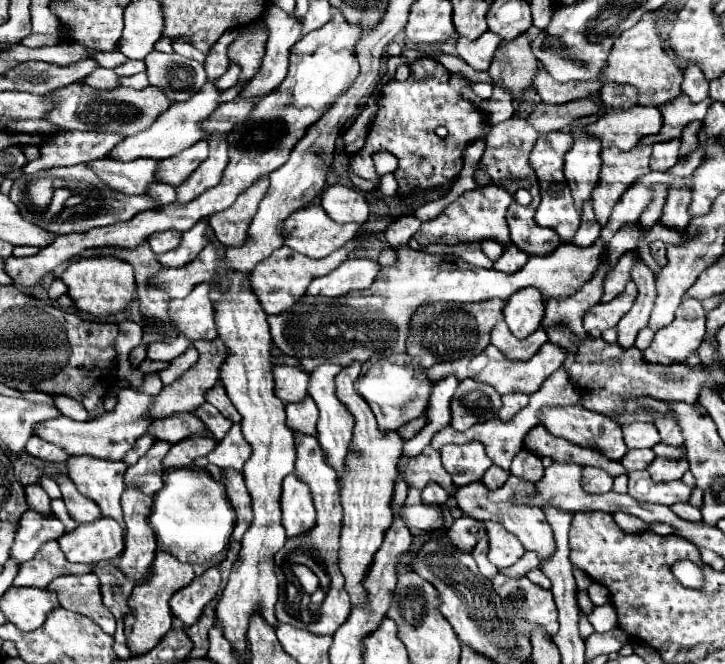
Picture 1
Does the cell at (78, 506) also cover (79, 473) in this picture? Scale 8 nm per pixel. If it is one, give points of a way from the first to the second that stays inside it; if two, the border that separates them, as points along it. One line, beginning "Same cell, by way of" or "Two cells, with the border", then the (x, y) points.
Two cells, with the border (65, 472), (83, 496), (91, 498), (92, 501), (96, 502), (96, 505), (101, 509), (102, 517)

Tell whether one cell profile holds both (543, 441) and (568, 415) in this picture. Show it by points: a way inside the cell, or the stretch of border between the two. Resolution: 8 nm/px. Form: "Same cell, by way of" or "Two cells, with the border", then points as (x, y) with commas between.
Two cells, with the border (538, 425), (544, 426), (553, 436), (564, 438), (579, 446), (599, 450), (600, 453), (604, 454), (604, 457), (610, 458), (612, 461), (621, 461)

